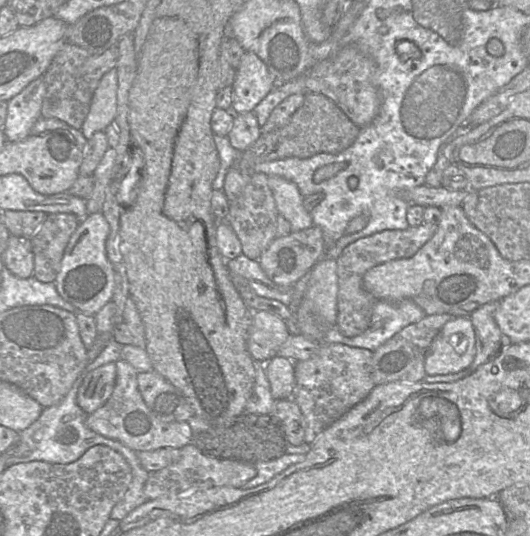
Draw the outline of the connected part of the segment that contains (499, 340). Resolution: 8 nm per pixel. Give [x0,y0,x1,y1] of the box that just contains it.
[424,301,510,382]

